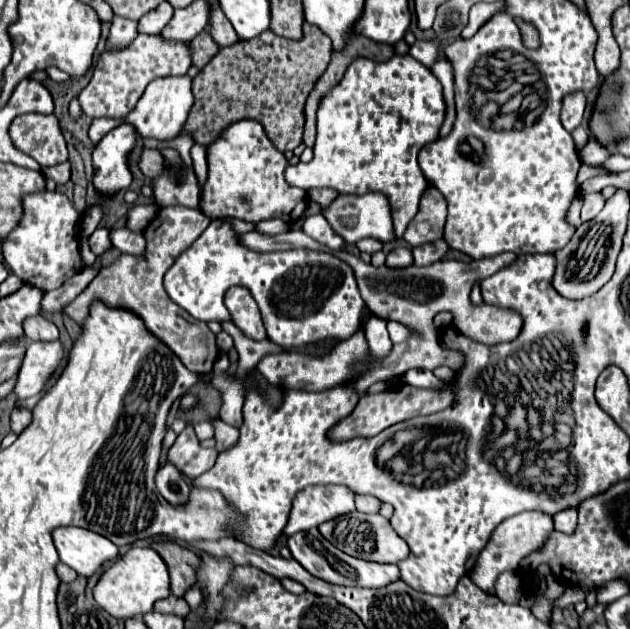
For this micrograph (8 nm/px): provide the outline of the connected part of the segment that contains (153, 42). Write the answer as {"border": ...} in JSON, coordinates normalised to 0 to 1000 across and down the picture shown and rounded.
{"border":[[[217,56],[214,68],[202,75],[202,81],[167,81],[151,107],[151,116],[141,129],[141,135],[125,148],[125,167],[135,183],[141,186],[183,186],[195,189],[208,170],[221,161],[227,151],[230,138],[249,126],[249,122],[265,122],[265,119],[290,119],[303,107],[303,91],[300,91],[300,68],[265,68],[256,56]]]}

